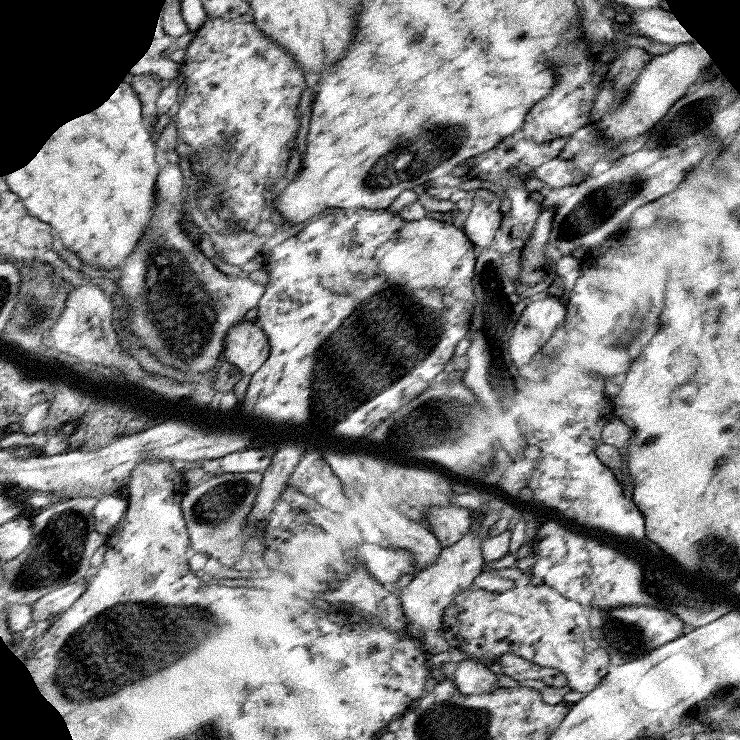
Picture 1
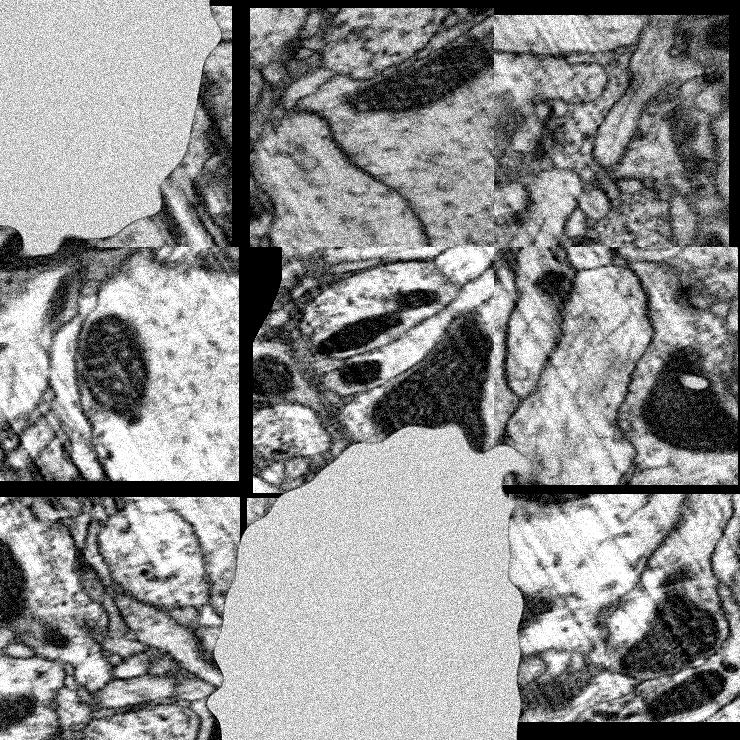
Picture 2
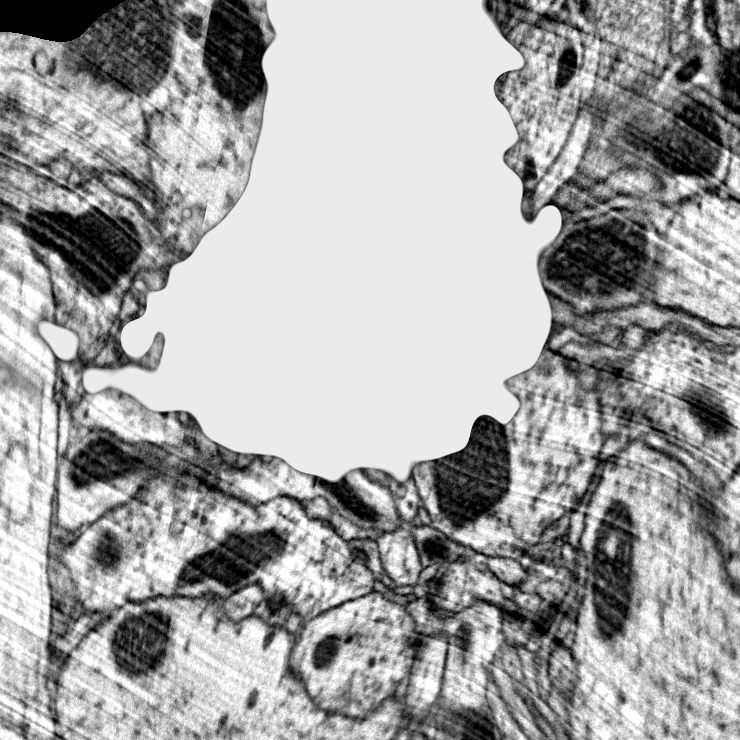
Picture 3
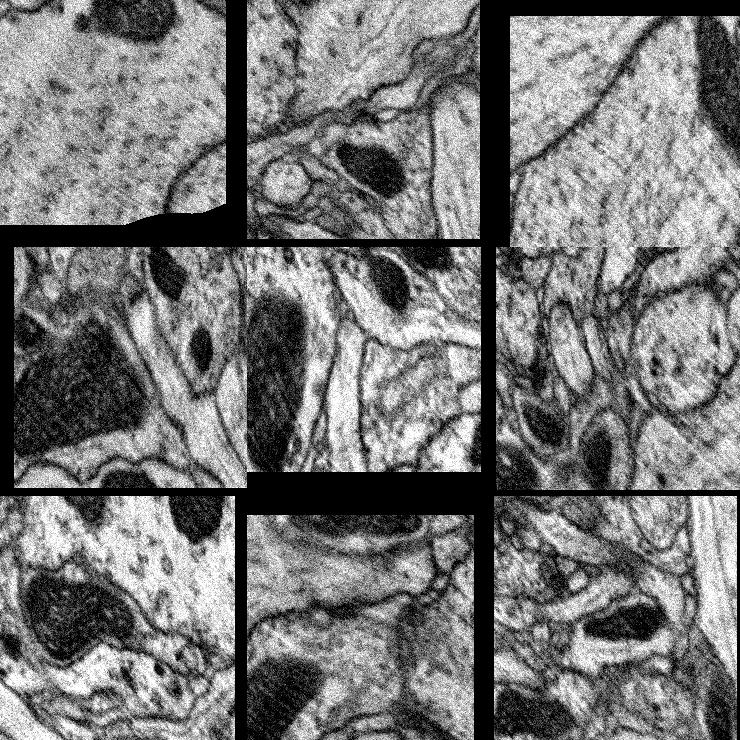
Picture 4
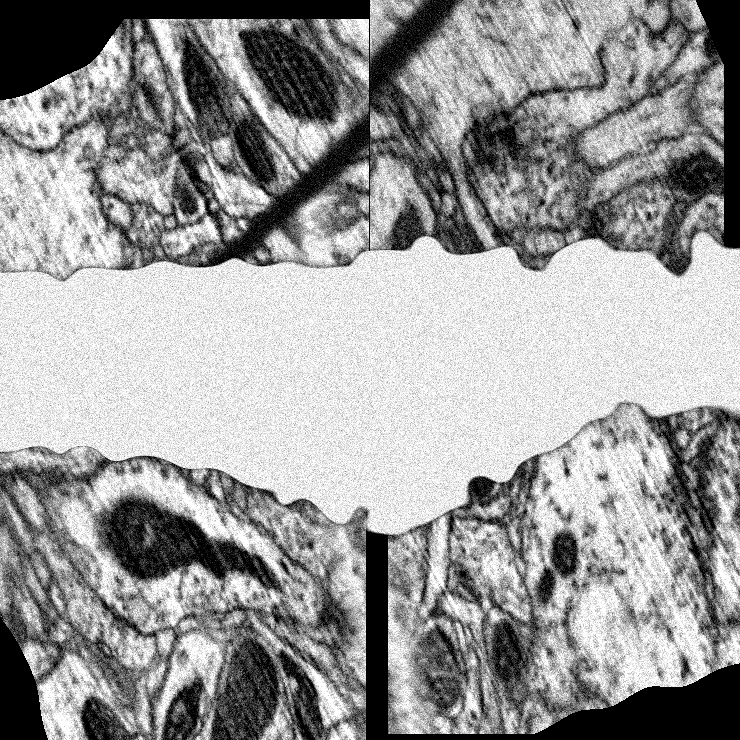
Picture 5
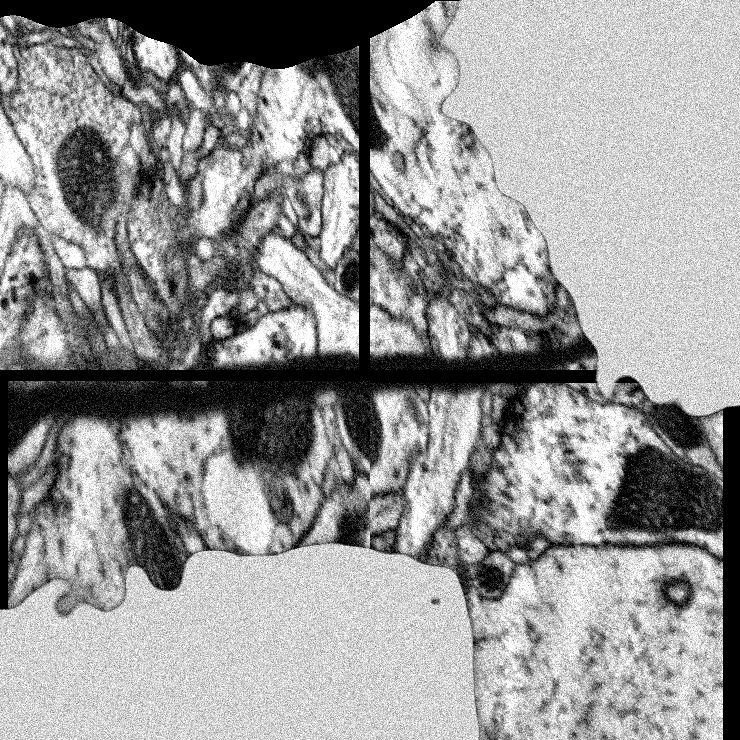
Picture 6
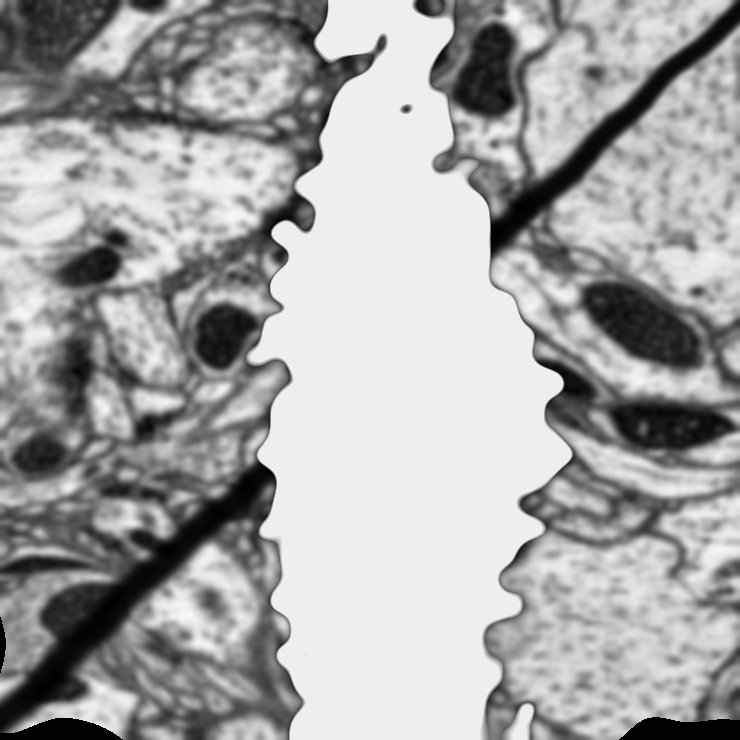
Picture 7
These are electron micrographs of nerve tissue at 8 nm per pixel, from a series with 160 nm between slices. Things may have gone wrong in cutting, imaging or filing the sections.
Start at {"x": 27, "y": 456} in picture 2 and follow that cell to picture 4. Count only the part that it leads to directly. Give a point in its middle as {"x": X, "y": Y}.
{"x": 507, "y": 668}

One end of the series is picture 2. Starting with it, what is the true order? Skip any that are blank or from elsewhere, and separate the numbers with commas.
2, 4, 3, 1, 6, 7, 5

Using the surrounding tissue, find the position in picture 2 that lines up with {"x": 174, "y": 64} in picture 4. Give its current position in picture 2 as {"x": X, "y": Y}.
{"x": 163, "y": 309}

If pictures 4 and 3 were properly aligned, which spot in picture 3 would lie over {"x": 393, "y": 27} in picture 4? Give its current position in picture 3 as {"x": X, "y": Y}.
{"x": 39, "y": 94}

